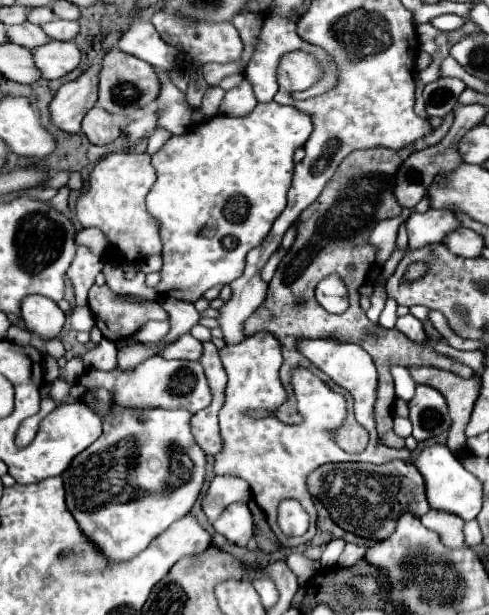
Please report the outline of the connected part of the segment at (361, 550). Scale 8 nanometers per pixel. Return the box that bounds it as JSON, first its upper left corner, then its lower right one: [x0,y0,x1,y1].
[338,543,366,567]

